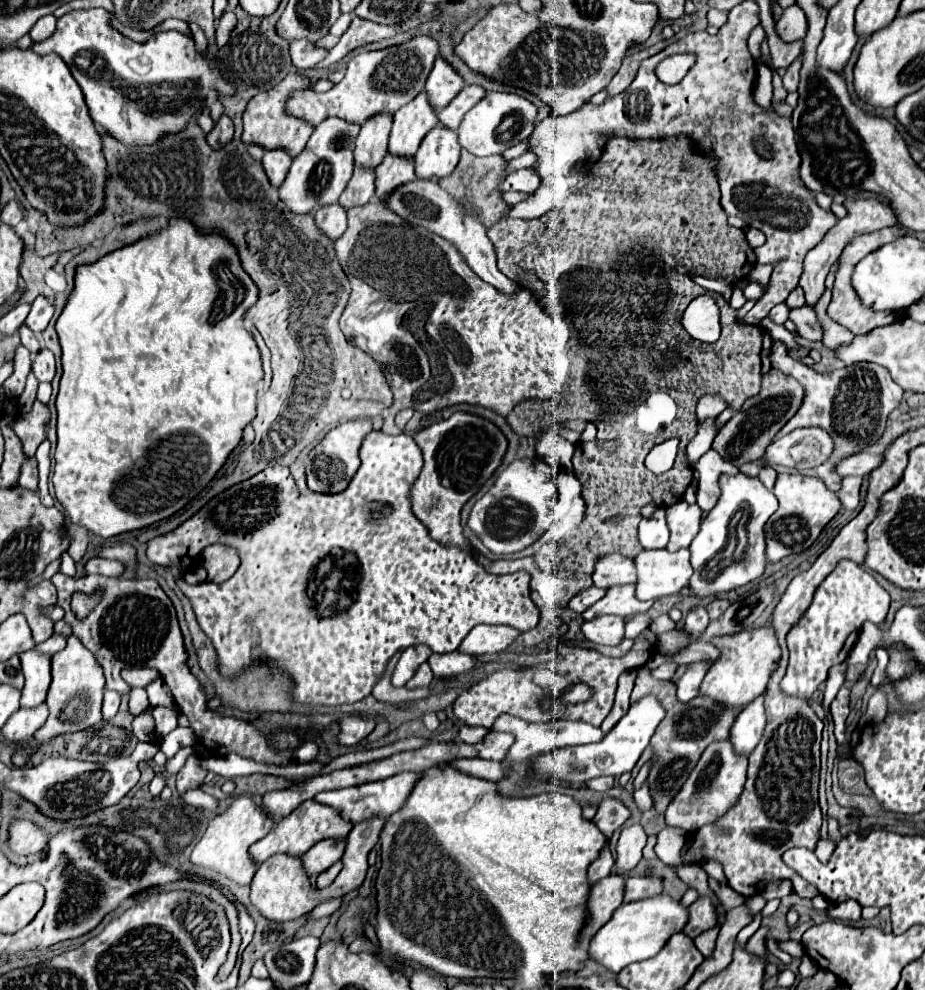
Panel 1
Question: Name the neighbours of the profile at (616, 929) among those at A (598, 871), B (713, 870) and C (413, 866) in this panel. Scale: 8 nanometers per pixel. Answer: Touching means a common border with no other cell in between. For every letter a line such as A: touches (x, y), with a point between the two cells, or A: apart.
A: apart
B: apart
C: touches (588, 948)

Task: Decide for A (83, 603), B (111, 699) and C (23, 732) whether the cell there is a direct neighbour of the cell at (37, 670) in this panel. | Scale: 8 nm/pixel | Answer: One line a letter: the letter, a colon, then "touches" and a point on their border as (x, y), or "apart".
A: apart
B: apart
C: touches (33, 707)

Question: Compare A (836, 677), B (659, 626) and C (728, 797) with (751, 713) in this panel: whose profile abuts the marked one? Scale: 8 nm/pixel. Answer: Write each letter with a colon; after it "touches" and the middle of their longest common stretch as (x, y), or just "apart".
A: apart
B: apart
C: touches (735, 750)

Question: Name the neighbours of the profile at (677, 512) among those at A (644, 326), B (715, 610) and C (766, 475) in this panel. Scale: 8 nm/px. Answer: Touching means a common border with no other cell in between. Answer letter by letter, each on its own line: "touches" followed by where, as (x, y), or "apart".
A: touches (674, 503)
B: apart
C: apart

